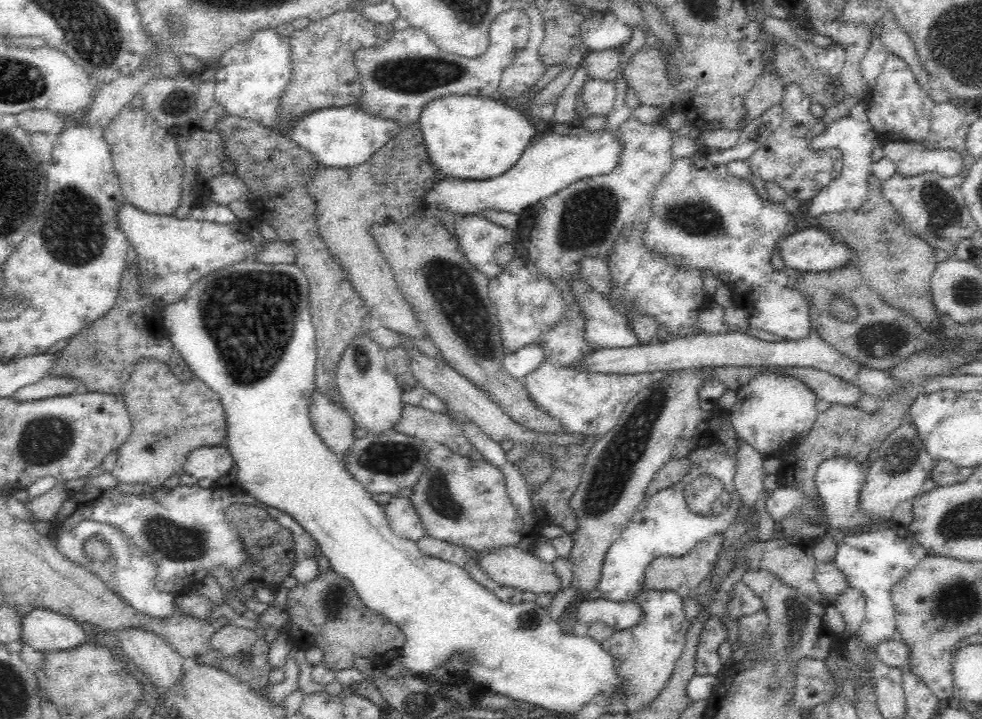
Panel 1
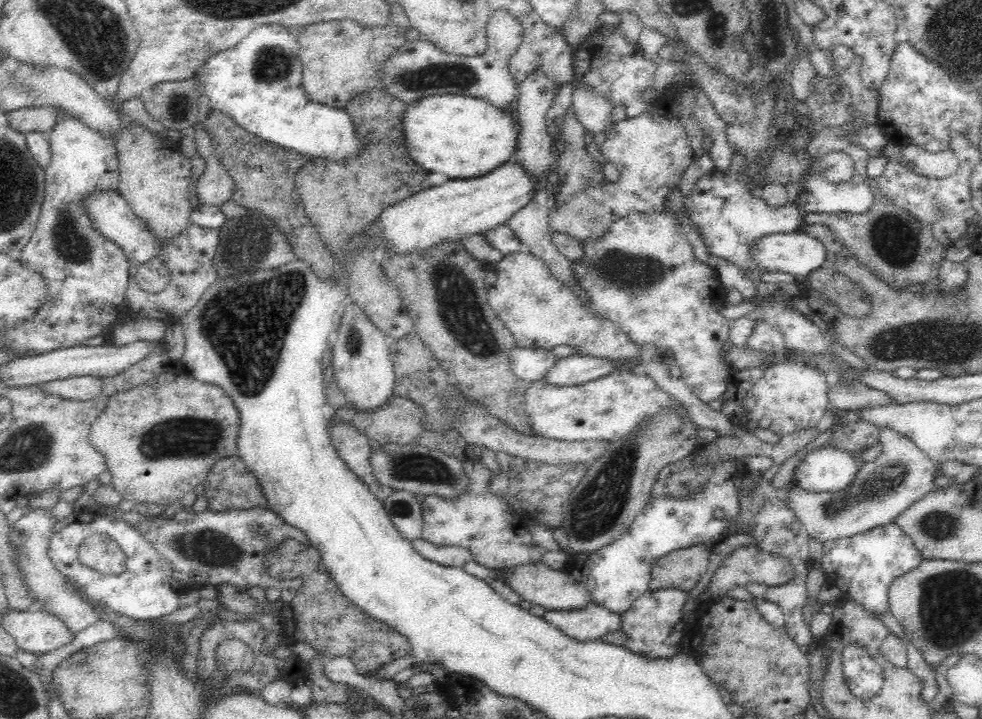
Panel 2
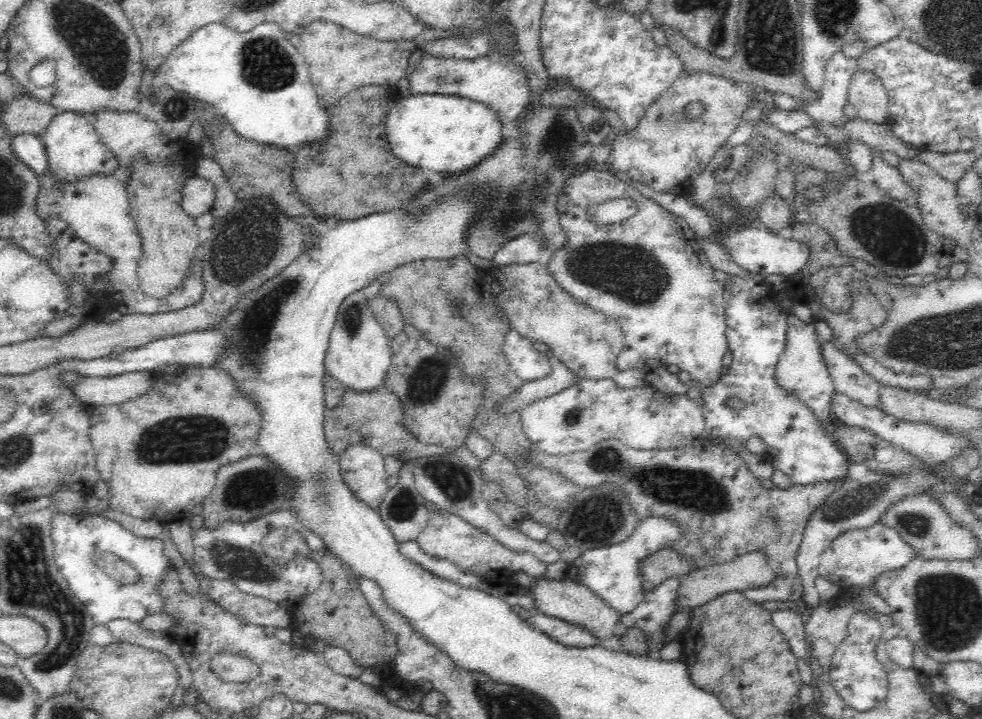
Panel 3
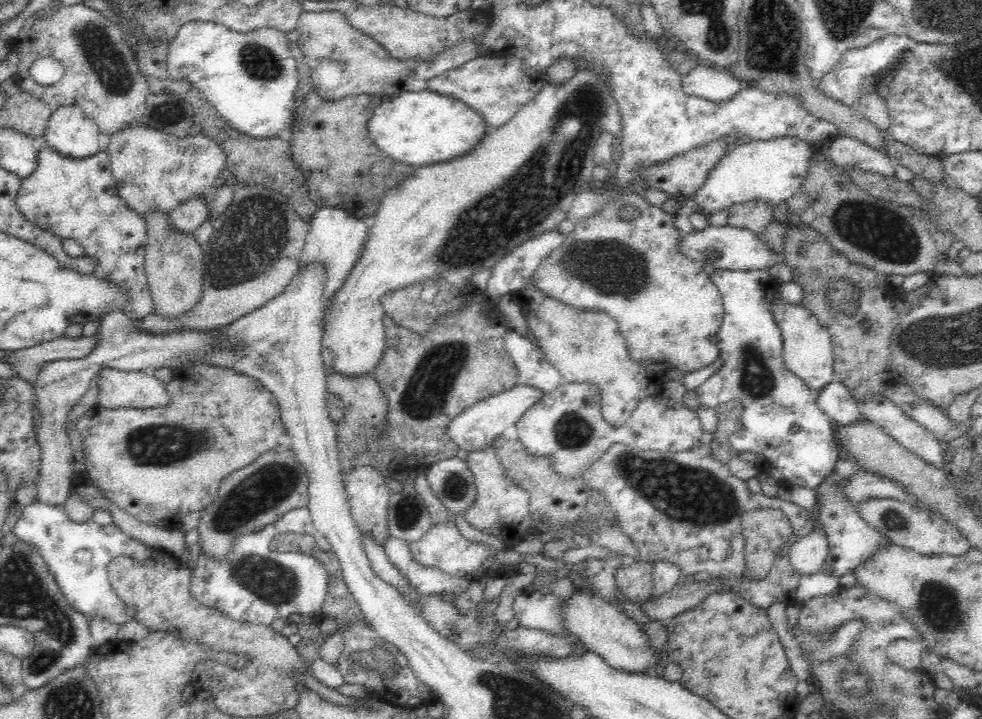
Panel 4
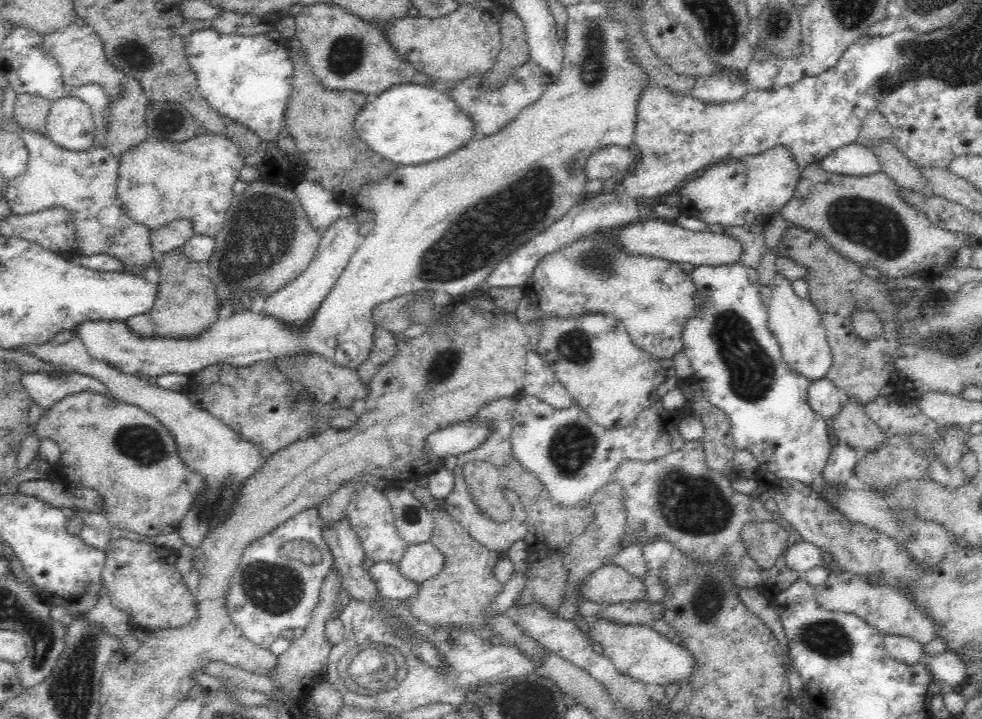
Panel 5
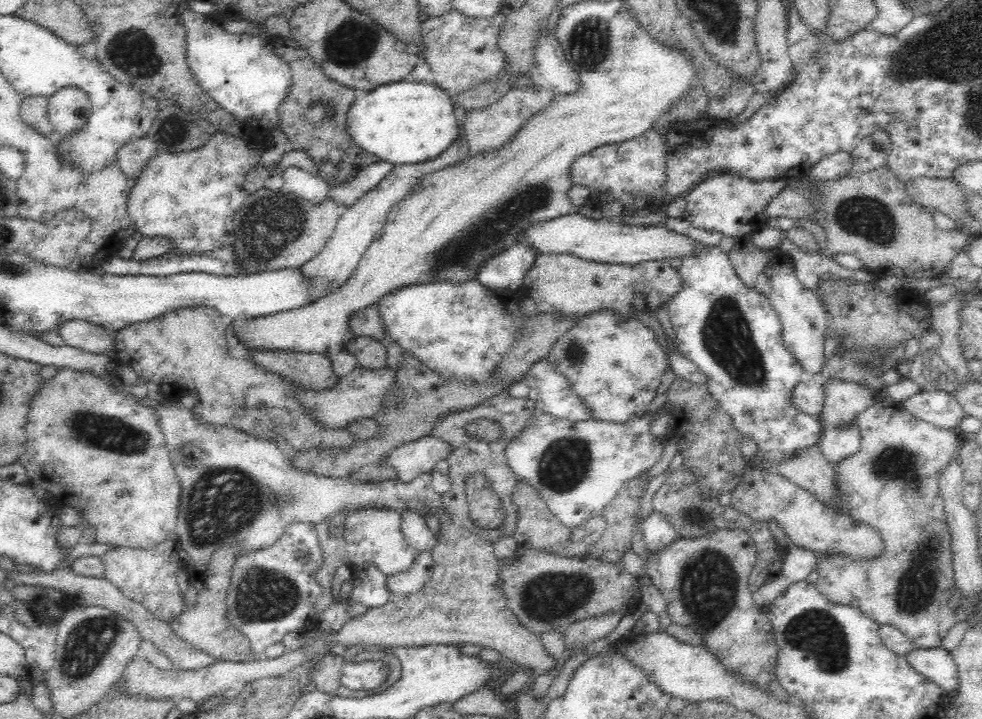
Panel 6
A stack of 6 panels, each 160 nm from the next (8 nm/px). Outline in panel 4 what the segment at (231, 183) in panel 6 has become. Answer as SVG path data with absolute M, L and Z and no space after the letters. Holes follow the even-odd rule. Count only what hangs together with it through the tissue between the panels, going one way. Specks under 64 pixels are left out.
M140 123L112 135L107 153L118 196L138 215L144 217L152 211L170 214L190 198L202 197L206 199L208 220L212 220L214 195L222 183L222 171L230 171L226 150L214 139L202 134L181 139Z

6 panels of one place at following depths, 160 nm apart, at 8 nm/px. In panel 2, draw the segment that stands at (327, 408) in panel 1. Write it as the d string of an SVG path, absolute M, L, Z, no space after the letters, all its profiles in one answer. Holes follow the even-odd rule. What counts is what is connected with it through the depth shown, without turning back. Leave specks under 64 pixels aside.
M344 421L328 424L327 429L340 459L367 488L375 492L379 484L370 463L373 447L370 446L369 438Z

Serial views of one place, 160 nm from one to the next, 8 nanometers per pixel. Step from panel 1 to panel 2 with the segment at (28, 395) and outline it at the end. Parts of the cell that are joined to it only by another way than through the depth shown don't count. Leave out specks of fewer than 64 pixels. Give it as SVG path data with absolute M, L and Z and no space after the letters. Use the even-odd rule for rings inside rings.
M73 376L45 382L43 389L48 394L55 394L65 399L87 401L103 394L102 379L98 376Z

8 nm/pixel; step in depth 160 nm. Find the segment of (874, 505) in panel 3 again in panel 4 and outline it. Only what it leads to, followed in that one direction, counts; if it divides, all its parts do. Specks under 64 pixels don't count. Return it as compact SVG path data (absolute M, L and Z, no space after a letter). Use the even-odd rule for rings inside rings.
M821 526L787 547L792 566L802 575L820 572L829 551L827 535Z

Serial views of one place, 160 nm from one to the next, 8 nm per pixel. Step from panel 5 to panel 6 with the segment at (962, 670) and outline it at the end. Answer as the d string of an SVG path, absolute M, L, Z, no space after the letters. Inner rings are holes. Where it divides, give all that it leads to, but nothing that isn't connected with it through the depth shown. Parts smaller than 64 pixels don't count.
M918 648L904 654L908 664L928 680L936 683L946 694L958 686L958 669L950 653L938 648Z

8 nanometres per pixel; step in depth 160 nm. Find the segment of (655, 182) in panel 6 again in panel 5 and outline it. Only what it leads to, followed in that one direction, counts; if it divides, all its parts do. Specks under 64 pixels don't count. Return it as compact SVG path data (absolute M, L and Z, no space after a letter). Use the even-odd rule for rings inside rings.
M635 143L624 147L605 146L594 151L584 162L584 175L587 179L604 182L614 178L618 172L625 175L640 159L641 152Z

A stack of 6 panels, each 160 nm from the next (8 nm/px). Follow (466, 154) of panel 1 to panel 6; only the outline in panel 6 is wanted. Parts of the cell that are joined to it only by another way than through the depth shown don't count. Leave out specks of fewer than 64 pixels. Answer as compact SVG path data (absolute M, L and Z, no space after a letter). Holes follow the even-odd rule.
M402 79L370 91L357 90L347 112L347 130L356 145L378 160L416 164L436 158L458 138L454 109L448 94L435 83Z

